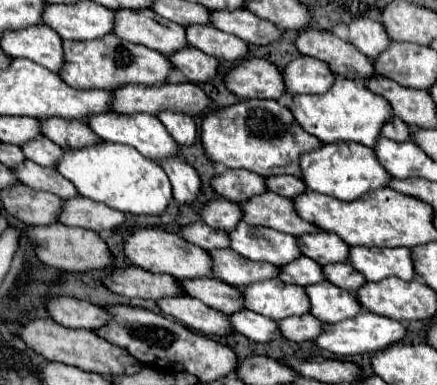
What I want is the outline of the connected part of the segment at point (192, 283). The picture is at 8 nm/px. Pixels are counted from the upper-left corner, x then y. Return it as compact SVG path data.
M193 278L181 280L185 292L193 298L199 298L207 306L223 312L233 314L233 310L245 310L245 298L241 298L241 290L237 286L229 286L217 278Z

